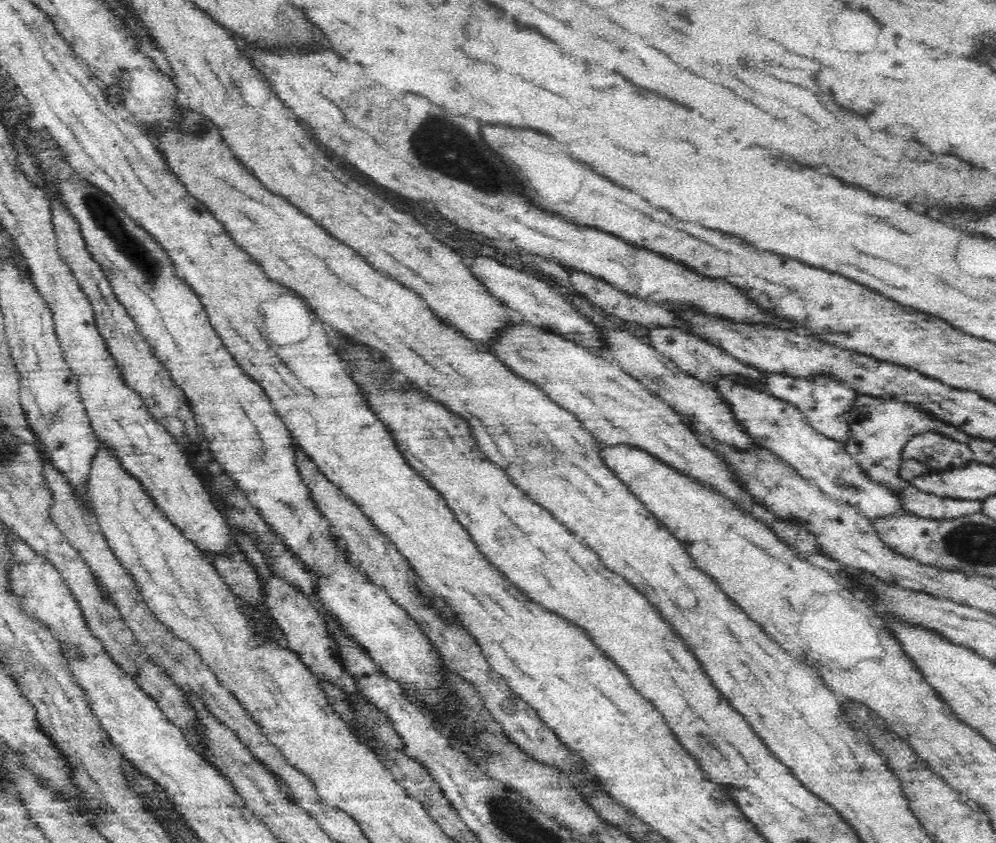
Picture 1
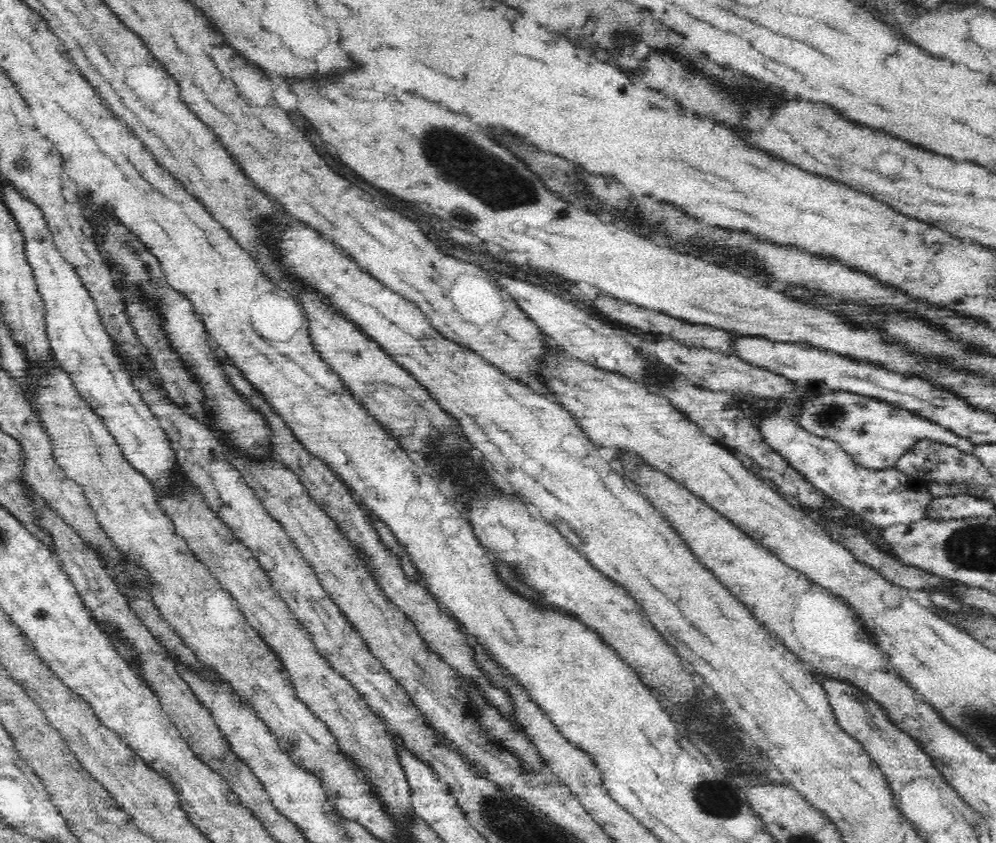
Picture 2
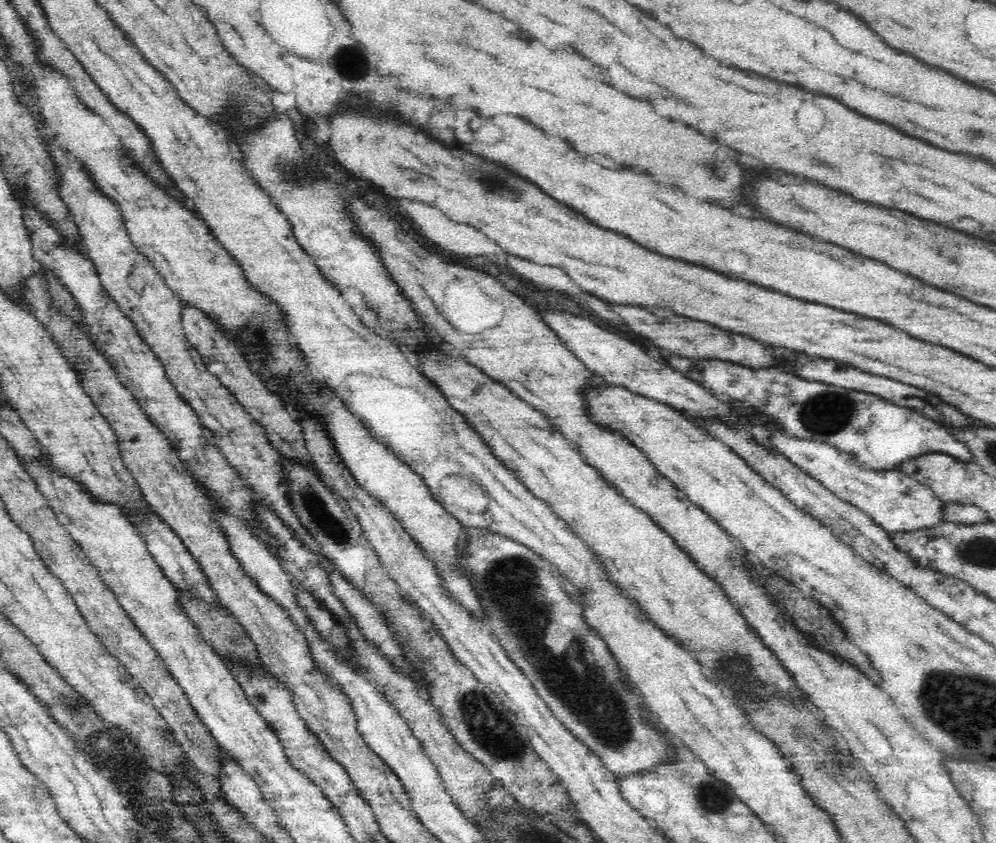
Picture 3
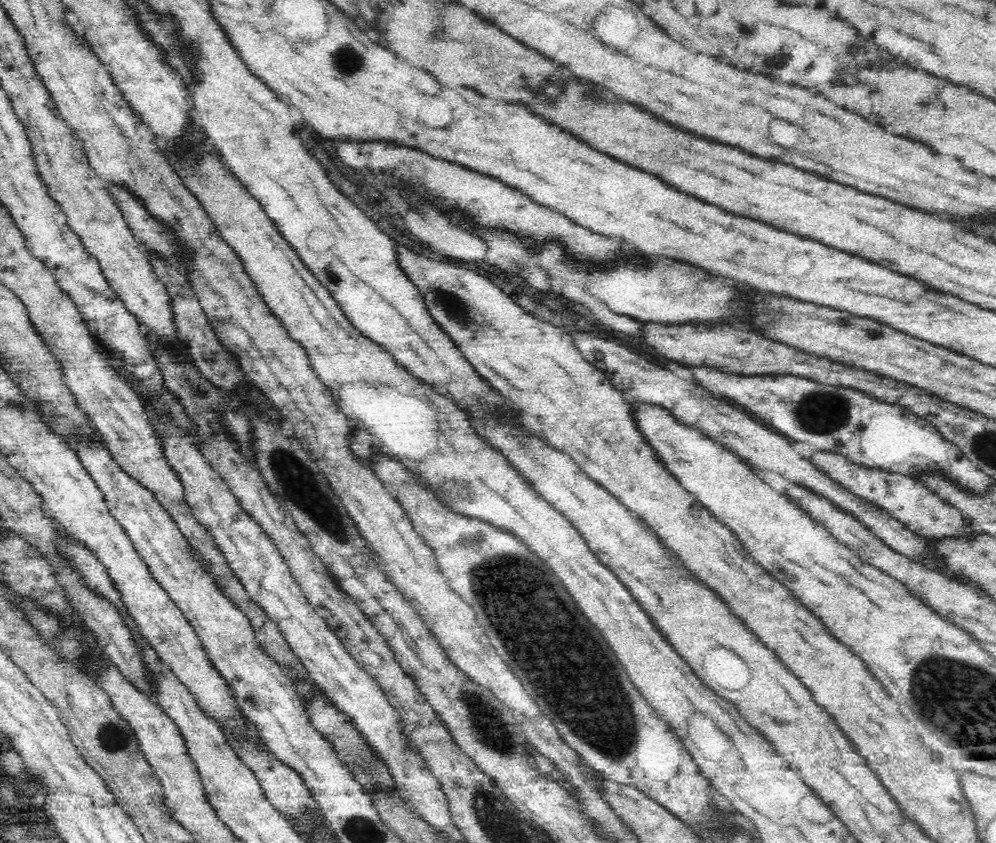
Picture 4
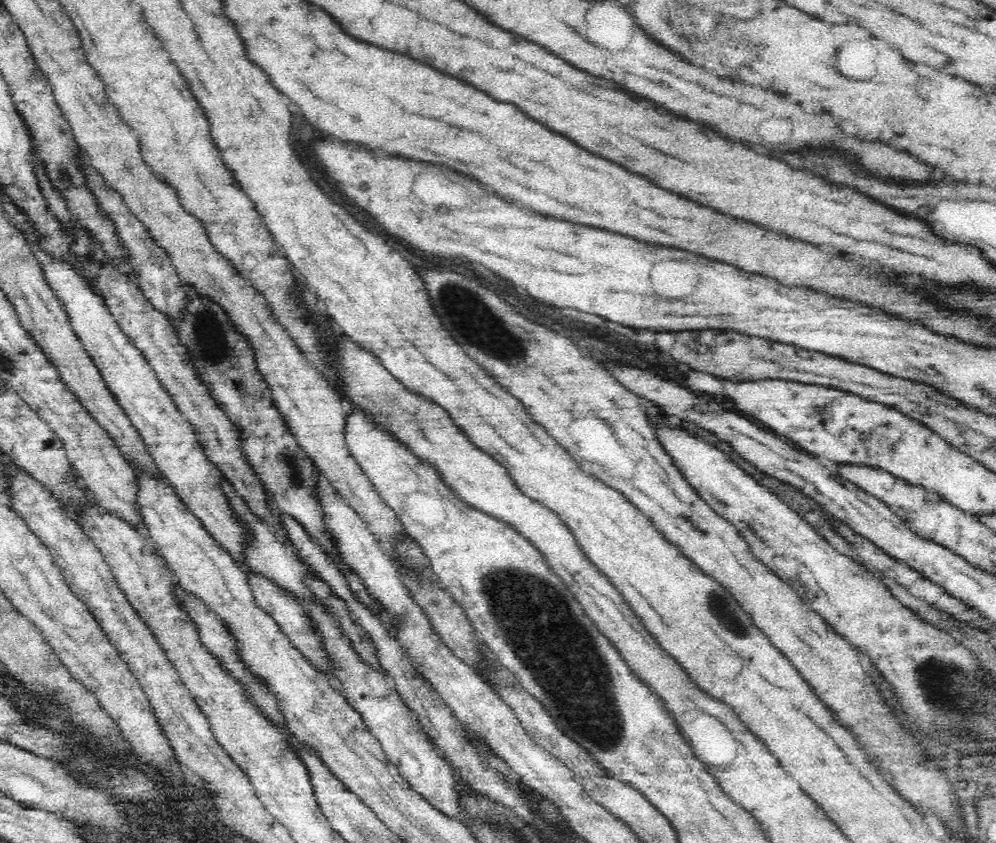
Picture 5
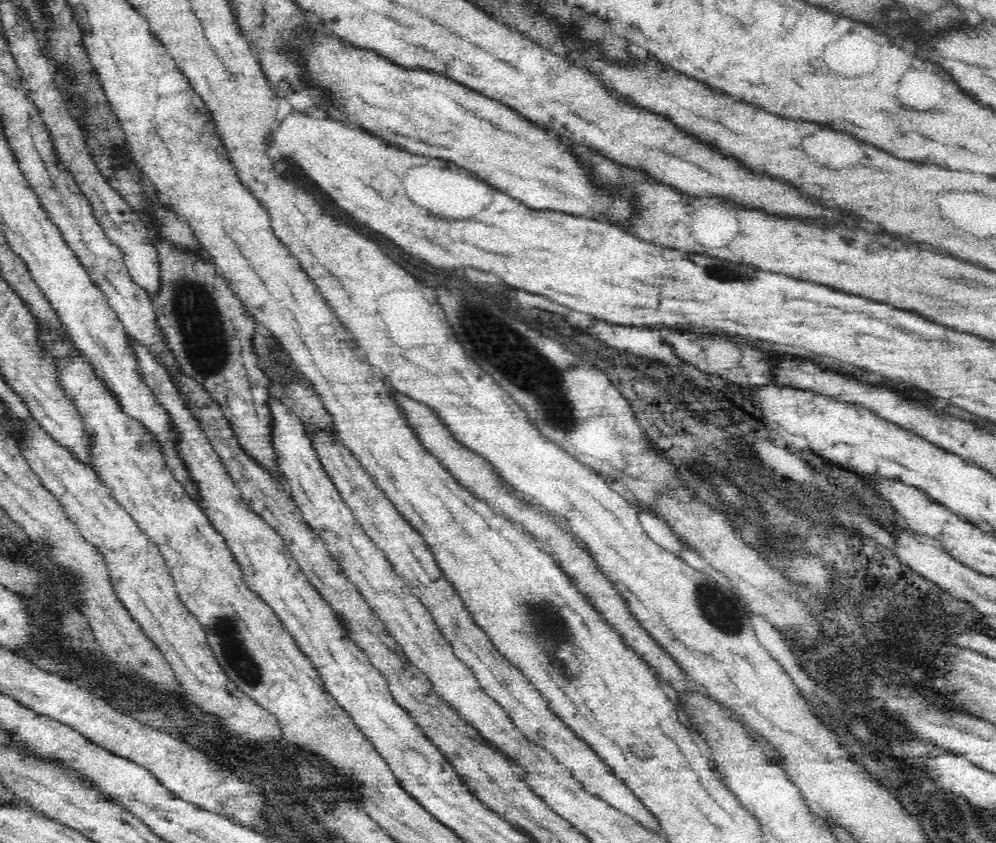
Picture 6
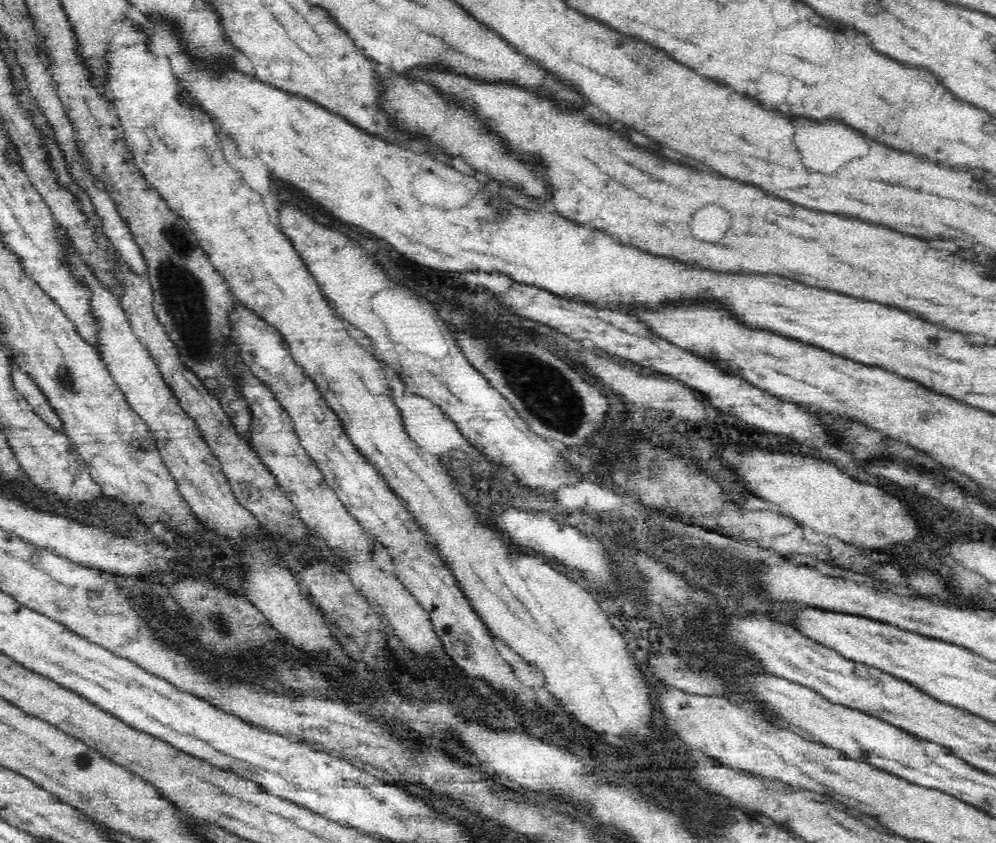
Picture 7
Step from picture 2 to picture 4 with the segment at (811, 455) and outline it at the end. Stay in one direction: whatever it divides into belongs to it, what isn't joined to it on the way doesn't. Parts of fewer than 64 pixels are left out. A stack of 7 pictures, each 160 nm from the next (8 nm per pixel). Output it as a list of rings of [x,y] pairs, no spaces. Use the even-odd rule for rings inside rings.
[[[824,450],[814,452],[810,463],[837,486],[845,488],[849,494],[853,494],[863,502],[879,508],[889,518],[895,519],[908,531],[924,539],[932,540],[952,535],[968,535],[968,537],[977,535],[970,529],[971,522],[964,519],[957,508],[942,500],[916,477],[858,466],[844,454]]]

